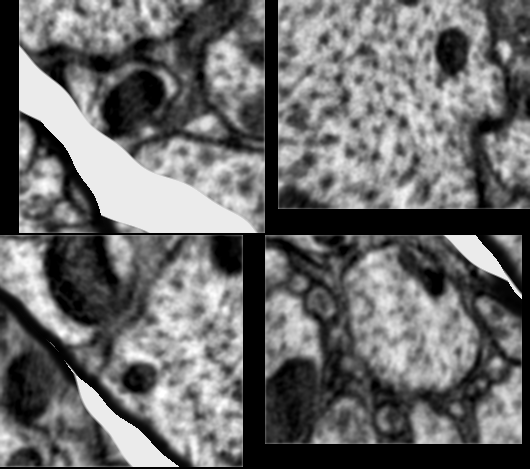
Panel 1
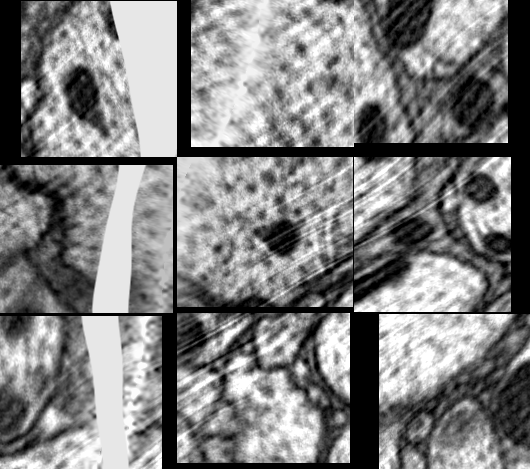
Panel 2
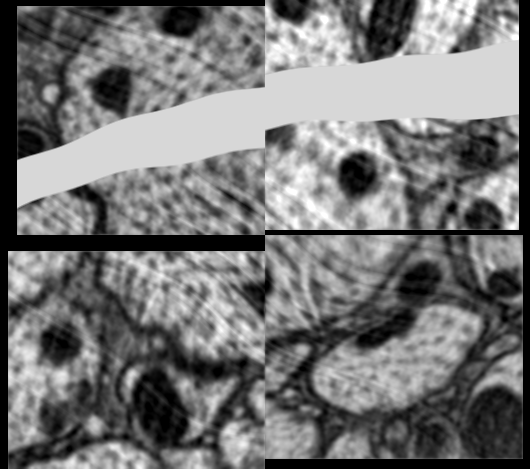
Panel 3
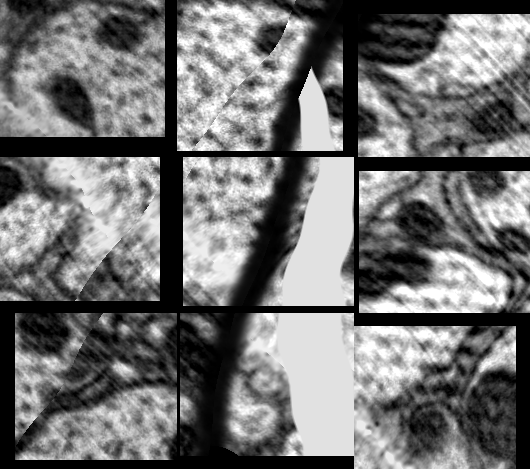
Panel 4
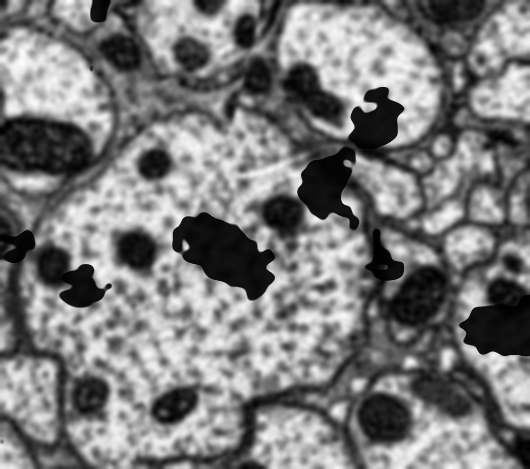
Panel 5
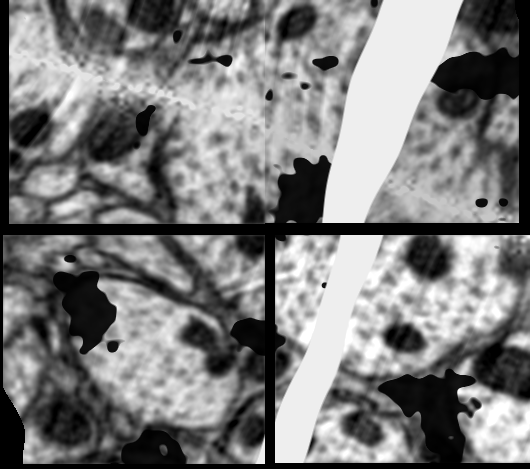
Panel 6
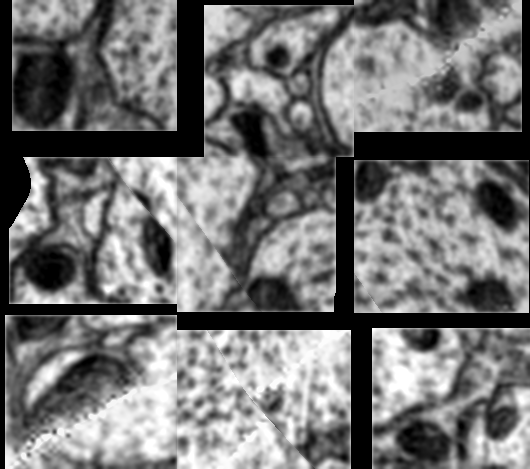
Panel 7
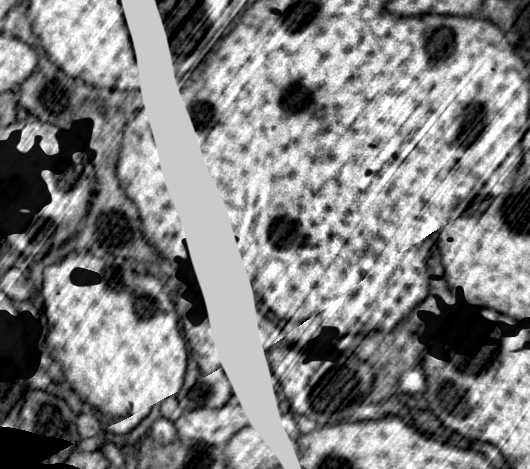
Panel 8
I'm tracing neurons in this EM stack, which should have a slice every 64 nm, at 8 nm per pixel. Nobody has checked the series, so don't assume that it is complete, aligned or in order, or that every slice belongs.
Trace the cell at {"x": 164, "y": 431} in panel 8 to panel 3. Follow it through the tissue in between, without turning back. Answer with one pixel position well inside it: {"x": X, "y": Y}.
{"x": 310, "y": 410}

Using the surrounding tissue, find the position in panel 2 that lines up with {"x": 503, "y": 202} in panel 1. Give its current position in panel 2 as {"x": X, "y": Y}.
{"x": 36, "y": 257}

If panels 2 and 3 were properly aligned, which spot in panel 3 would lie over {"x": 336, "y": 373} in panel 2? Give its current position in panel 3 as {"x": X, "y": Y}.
{"x": 331, "y": 392}

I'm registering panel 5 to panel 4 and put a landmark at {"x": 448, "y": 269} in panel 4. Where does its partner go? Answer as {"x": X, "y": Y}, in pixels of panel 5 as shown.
{"x": 294, "y": 56}

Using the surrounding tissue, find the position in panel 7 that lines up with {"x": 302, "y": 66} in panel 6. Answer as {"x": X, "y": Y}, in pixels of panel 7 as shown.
{"x": 176, "y": 227}

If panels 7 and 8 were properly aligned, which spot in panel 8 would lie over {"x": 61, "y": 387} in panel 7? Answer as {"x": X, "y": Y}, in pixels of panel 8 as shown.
{"x": 198, "y": 0}

